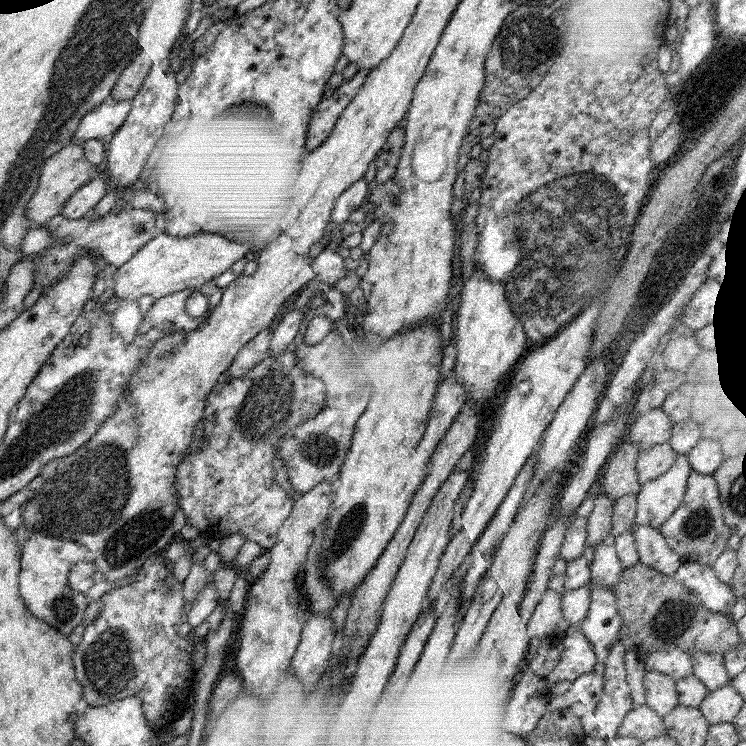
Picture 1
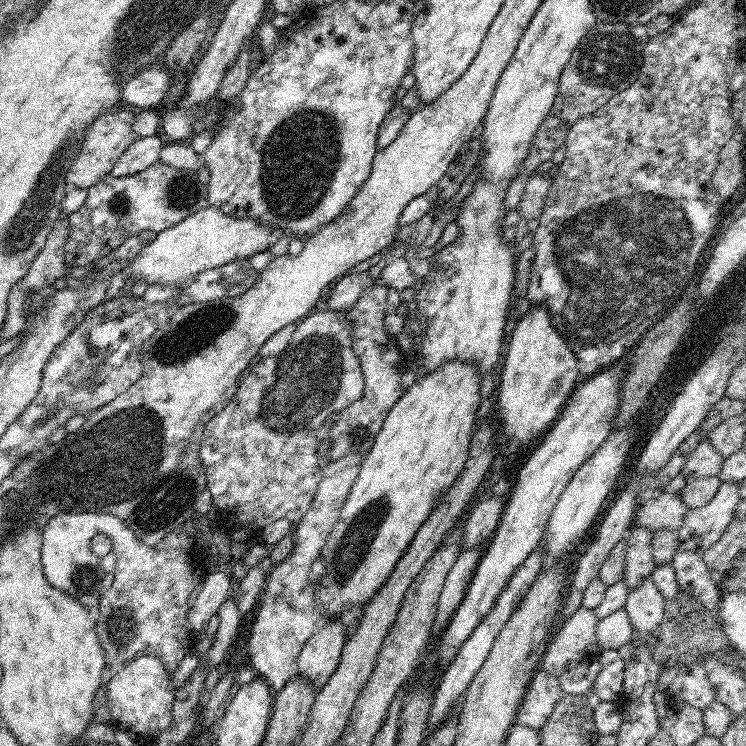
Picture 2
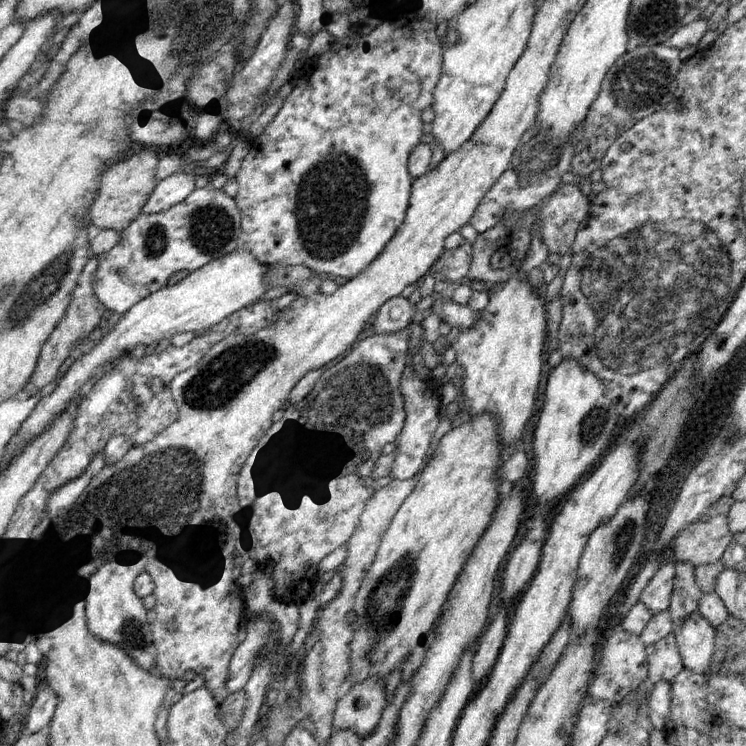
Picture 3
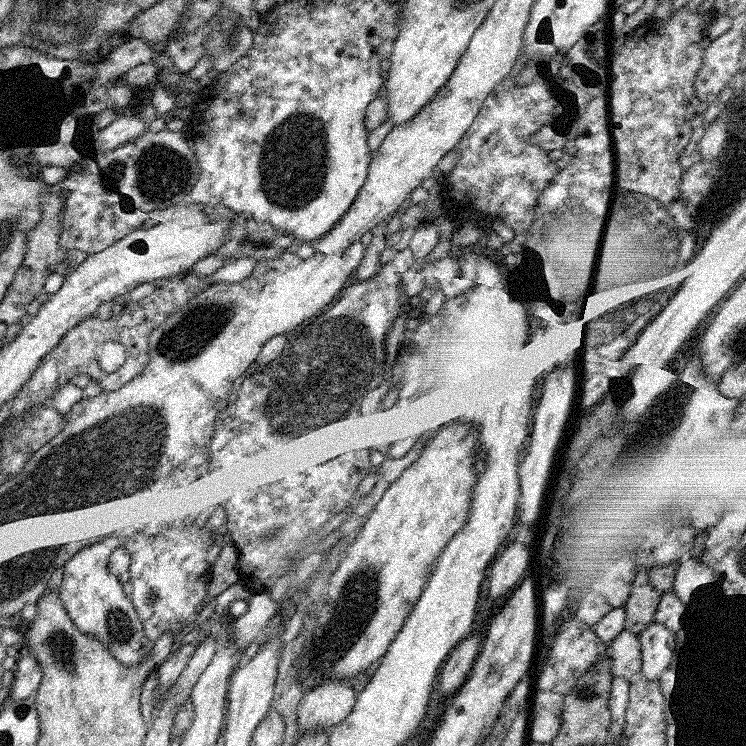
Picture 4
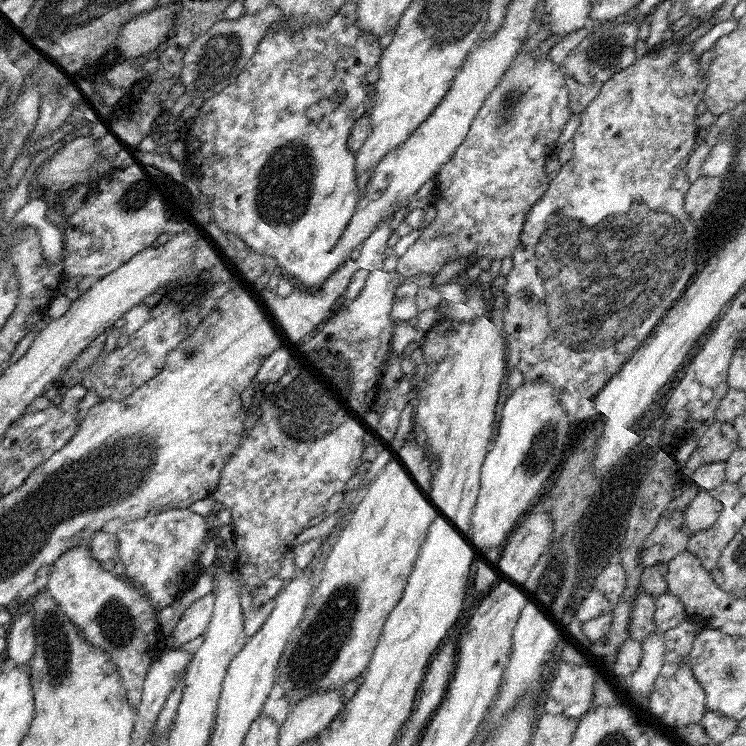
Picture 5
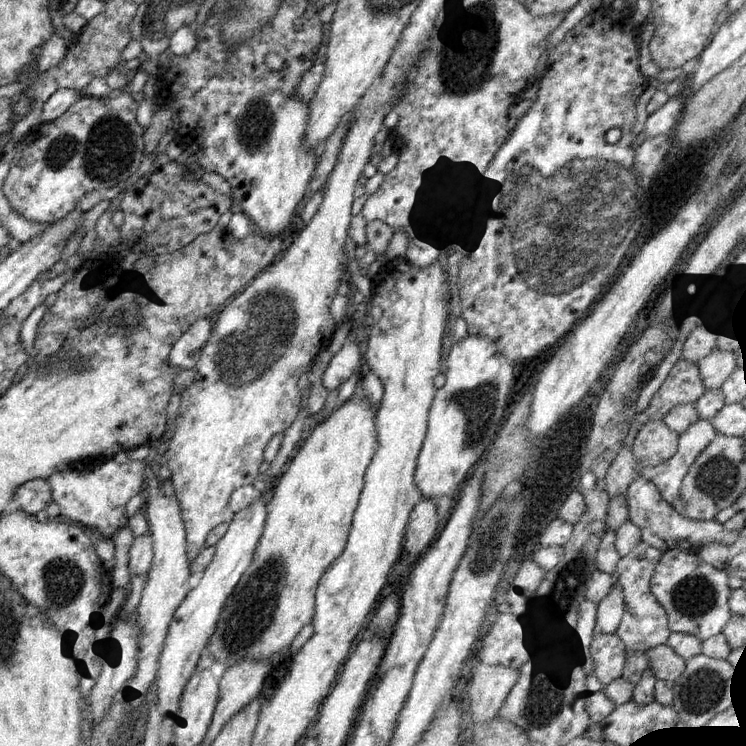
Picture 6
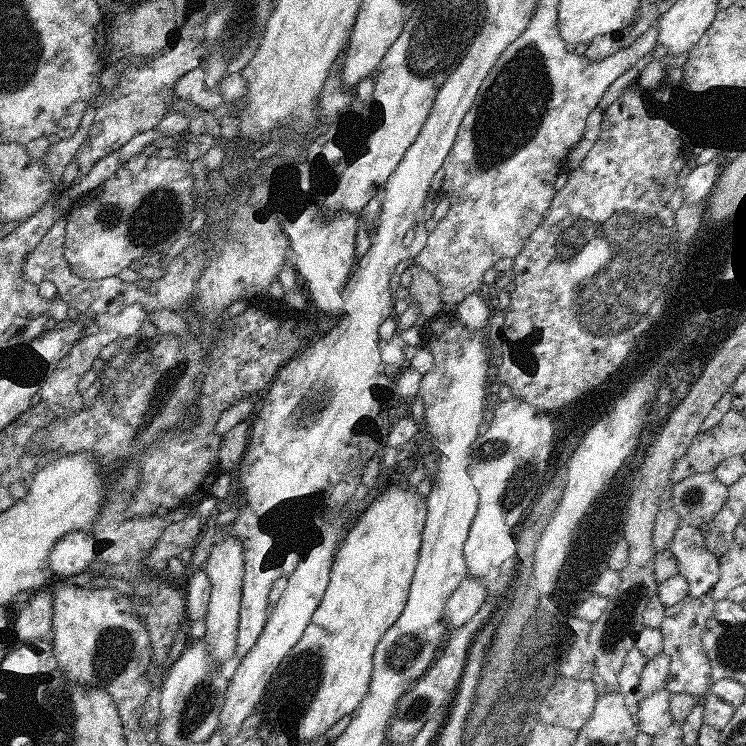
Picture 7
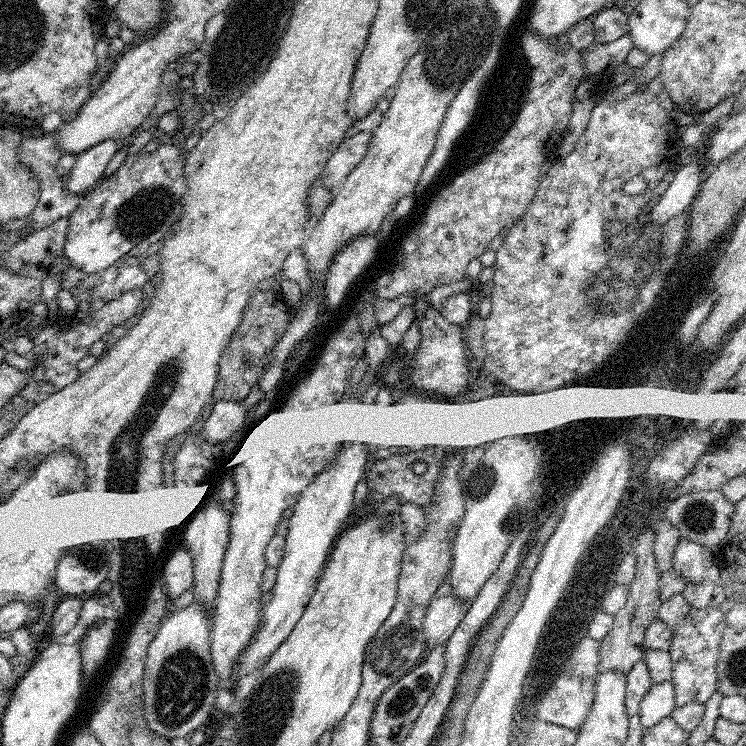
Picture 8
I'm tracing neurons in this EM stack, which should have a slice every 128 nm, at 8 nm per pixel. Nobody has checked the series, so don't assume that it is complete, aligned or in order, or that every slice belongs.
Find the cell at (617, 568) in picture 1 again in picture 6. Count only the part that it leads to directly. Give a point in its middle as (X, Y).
(610, 613)

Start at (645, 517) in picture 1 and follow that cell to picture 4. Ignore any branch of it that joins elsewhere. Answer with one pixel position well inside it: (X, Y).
(710, 547)

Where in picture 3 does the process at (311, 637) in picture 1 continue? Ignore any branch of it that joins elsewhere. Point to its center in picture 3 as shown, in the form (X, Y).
(360, 711)

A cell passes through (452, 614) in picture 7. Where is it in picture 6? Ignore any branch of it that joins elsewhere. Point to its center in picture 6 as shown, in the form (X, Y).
(422, 531)

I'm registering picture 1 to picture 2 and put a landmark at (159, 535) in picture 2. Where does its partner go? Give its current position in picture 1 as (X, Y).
(137, 567)

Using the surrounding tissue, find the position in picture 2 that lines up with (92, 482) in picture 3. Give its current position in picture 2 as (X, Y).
(51, 440)

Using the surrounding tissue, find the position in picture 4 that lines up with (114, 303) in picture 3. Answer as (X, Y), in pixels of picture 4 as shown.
(84, 242)

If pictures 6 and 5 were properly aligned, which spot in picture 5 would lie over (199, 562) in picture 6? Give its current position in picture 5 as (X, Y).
(260, 614)

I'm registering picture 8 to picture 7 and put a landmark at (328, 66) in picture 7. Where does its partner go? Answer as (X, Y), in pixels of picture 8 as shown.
(342, 76)

